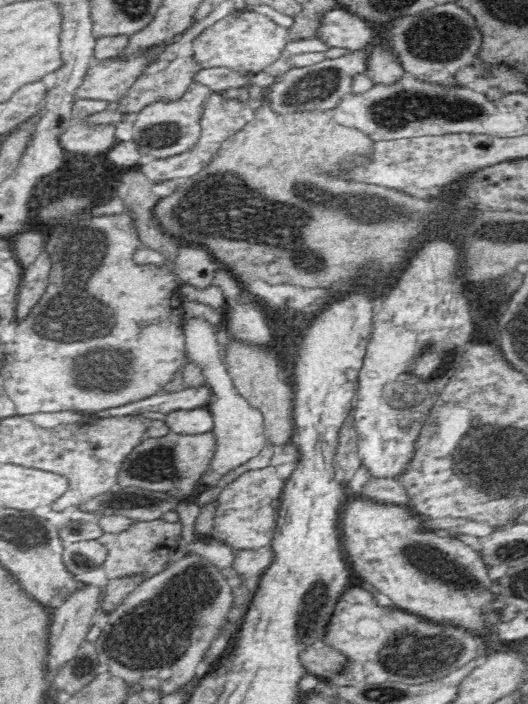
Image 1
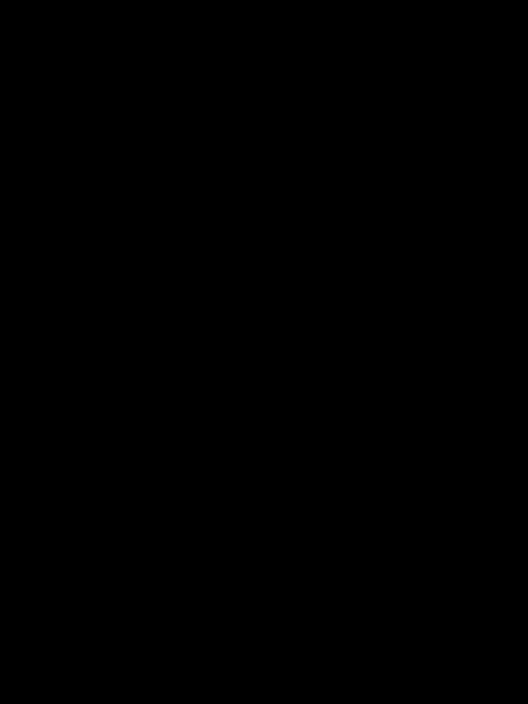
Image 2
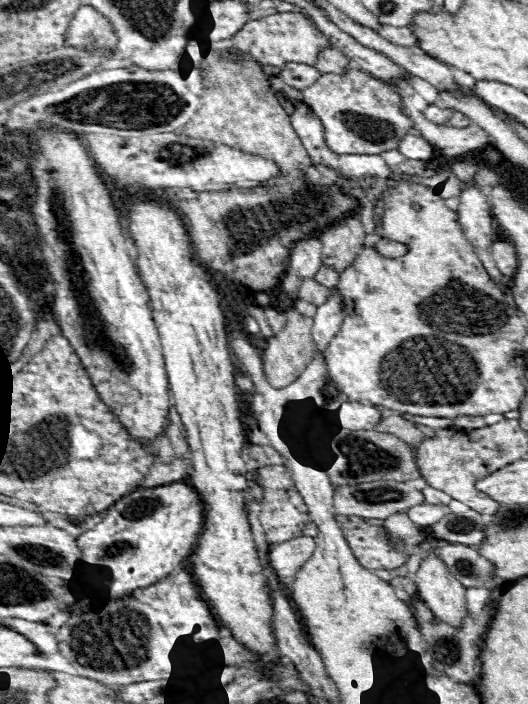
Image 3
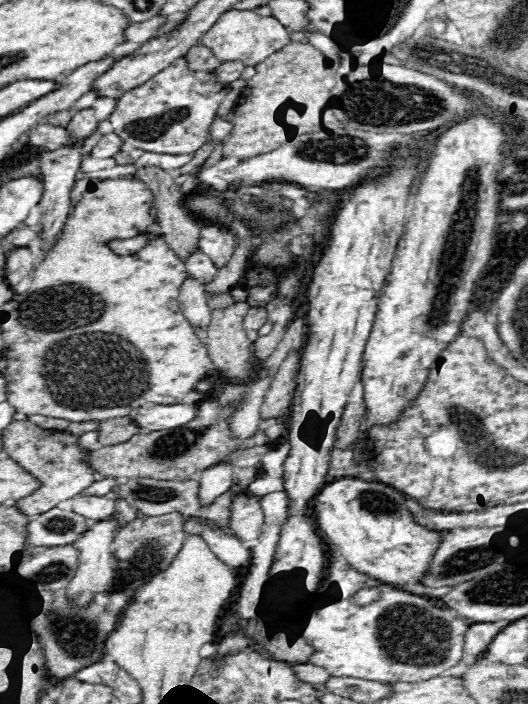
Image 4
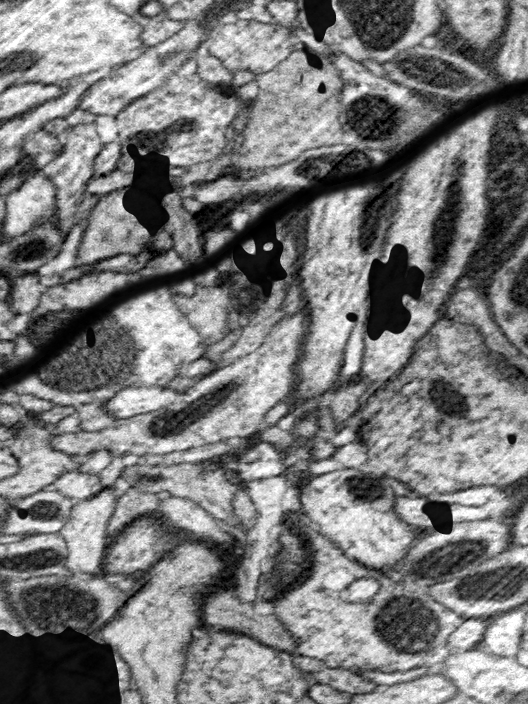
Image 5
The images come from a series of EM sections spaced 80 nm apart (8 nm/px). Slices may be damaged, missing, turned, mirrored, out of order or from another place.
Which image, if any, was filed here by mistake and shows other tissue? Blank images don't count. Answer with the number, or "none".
none

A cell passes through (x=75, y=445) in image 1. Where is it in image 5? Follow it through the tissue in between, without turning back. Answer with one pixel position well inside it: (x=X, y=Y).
(x=42, y=464)

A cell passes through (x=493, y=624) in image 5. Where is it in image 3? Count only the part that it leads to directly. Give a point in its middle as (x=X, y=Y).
(x=7, y=649)

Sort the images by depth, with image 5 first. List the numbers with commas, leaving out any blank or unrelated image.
5, 4, 3, 1

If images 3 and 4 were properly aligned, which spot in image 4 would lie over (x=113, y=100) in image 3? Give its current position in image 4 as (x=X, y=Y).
(x=414, y=100)

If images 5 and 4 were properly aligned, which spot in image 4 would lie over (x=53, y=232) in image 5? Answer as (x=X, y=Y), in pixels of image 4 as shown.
(x=43, y=214)

